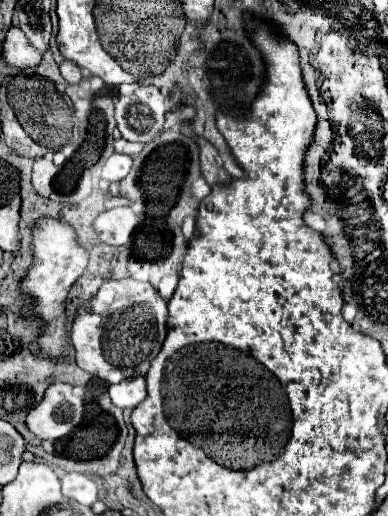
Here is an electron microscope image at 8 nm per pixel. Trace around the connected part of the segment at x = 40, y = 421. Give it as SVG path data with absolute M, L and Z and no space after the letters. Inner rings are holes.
M51 384L43 400L27 414L27 428L41 440L59 440L79 426L83 394L71 384Z

